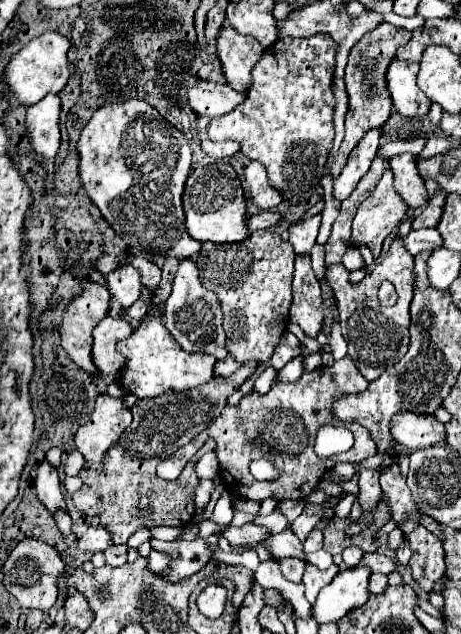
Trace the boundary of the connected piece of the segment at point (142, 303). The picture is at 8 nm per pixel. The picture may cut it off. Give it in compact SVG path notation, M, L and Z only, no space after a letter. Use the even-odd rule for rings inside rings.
M142 290L142 296L130 308L126 308L124 314L132 322L140 322L144 318L144 314L148 312L148 306L150 306L150 294L148 294L148 290Z

